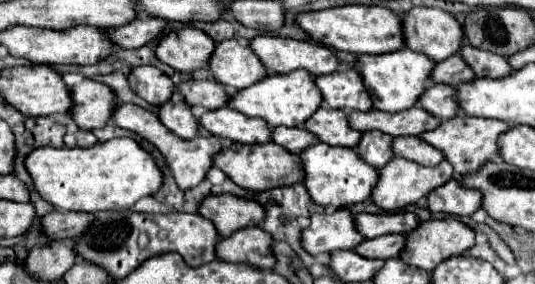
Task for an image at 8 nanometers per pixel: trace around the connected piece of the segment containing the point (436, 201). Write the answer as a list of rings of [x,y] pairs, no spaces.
[[[451,178],[447,184],[435,188],[427,200],[427,208],[431,212],[445,212],[455,216],[471,216],[481,208],[481,192],[461,186],[457,178]]]

